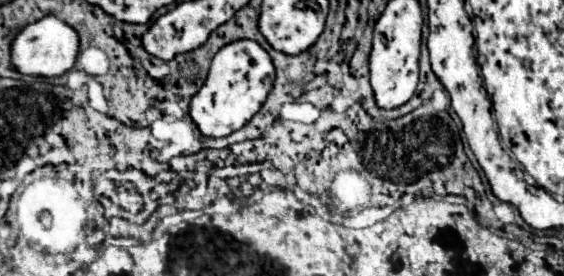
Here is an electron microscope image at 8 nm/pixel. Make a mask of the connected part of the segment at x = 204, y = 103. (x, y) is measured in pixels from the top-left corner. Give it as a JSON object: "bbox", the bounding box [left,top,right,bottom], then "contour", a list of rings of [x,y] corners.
{"bbox":[190,39,276,137],"contour":[[[242,39],[224,45],[212,59],[206,83],[192,97],[190,115],[194,123],[208,137],[226,137],[238,131],[260,111],[274,85],[274,77],[276,69],[272,57],[256,41]]]}

